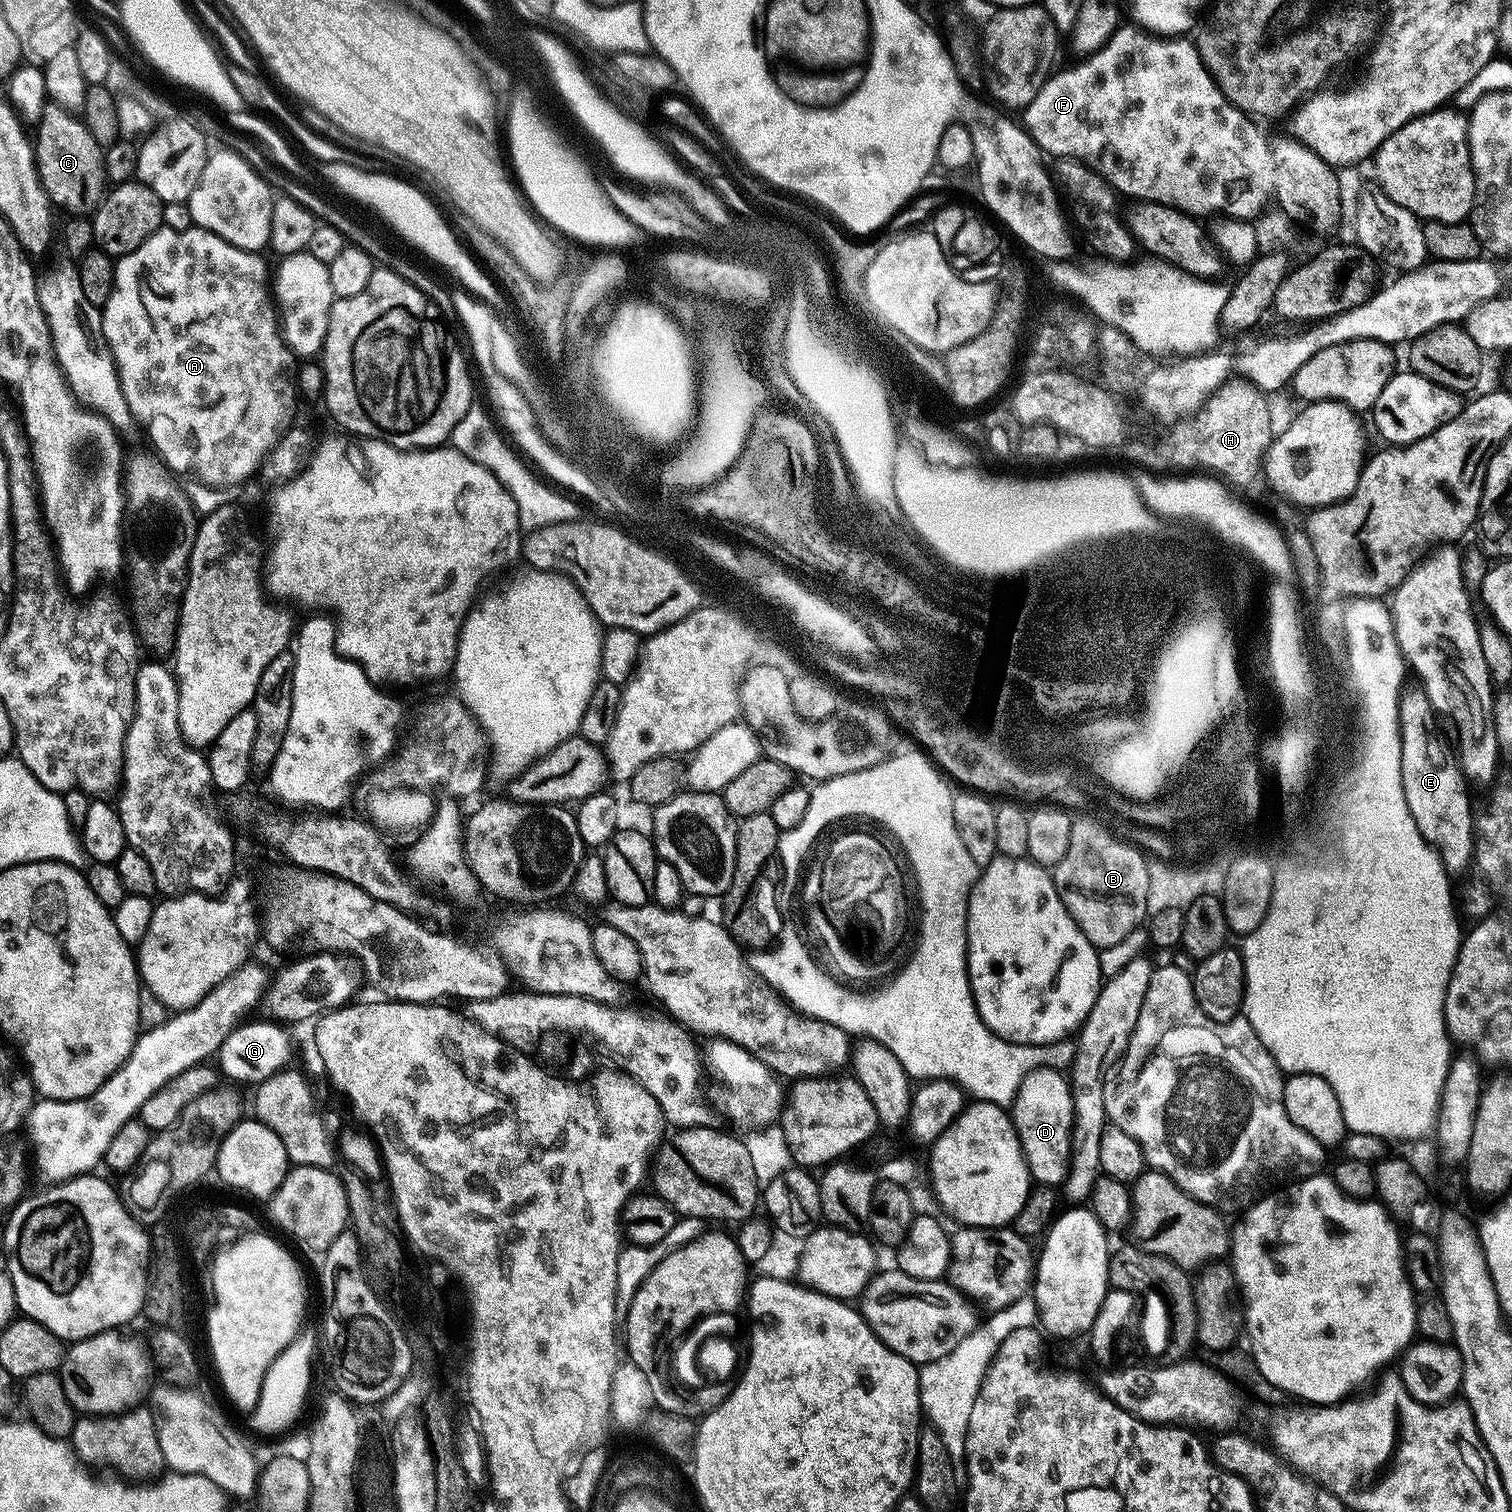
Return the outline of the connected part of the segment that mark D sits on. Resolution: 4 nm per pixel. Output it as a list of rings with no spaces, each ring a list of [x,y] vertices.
[[[1054,1068],[1028,1072],[1026,1078],[1022,1078],[1022,1086],[1018,1086],[1010,1115],[1028,1164],[1029,1177],[1036,1184],[1063,1185],[1072,1158],[1074,1106],[1069,1077]]]

